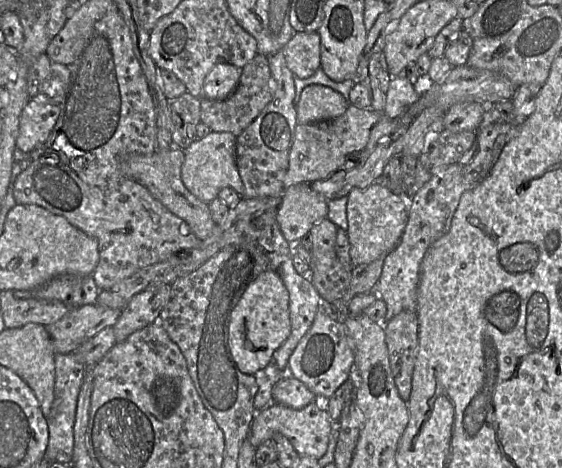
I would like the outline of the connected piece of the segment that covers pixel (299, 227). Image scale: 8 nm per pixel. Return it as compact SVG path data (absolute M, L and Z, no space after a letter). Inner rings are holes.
M310 183L296 184L284 191L282 203L276 215L276 221L288 243L298 242L309 234L311 228L317 222L327 218L328 201L322 195L315 192L311 188Z

